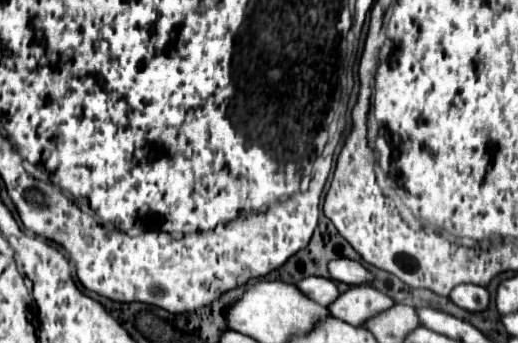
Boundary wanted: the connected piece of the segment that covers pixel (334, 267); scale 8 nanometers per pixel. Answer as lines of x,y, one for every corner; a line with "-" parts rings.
333,259
327,263
327,269
329,269
329,275
331,279
335,281
341,281
341,283
347,283
347,285
361,285
361,281
367,281
371,283
373,277
371,273
357,261
351,261
351,259

